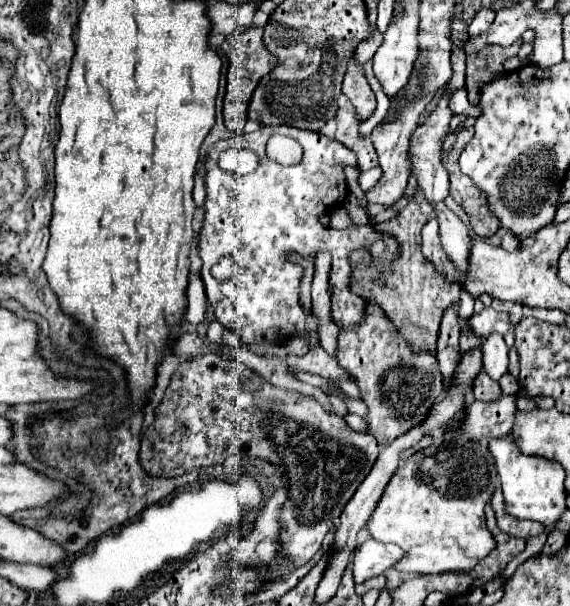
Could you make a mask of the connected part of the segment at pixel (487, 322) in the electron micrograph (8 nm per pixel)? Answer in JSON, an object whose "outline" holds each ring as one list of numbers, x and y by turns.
{"outline":[[485,307,481,313,475,313,471,319,469,319,469,327,473,329,473,333,481,339,489,337,491,333,501,333,505,335,513,323,511,323,511,315,509,313,499,313,491,307]]}

